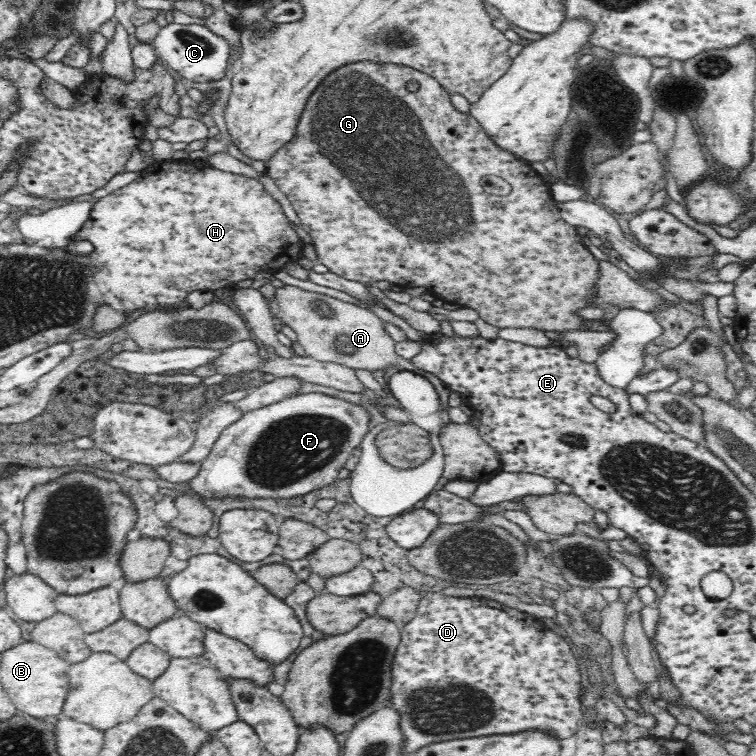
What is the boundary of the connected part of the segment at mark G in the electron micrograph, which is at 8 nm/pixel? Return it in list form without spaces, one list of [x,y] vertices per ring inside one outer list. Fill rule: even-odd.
[[[372,61],[348,63],[333,70],[305,102],[304,110],[296,123],[295,137],[266,162],[266,173],[290,200],[300,224],[310,236],[311,244],[315,246],[318,262],[342,278],[365,284],[388,280],[402,288],[424,286],[441,301],[473,308],[488,324],[499,328],[535,328],[564,332],[581,330],[586,321],[577,314],[577,310],[591,306],[591,298],[595,295],[593,286],[599,277],[598,260],[584,247],[581,237],[576,233],[576,227],[561,217],[560,209],[551,196],[552,184],[544,180],[532,168],[531,163],[496,146],[471,113],[456,110],[451,94],[432,75],[406,65]],[[412,80],[418,82],[418,90],[415,92],[406,89],[406,84]],[[488,174],[506,180],[512,187],[512,192],[508,196],[495,196],[485,192],[480,179]]]

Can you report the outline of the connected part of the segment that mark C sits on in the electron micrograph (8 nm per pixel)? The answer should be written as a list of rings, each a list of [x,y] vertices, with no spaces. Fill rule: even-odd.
[[[172,22],[159,30],[152,45],[166,66],[170,65],[180,76],[195,82],[221,79],[232,52],[225,38],[216,36],[207,25],[199,24],[181,25]]]

